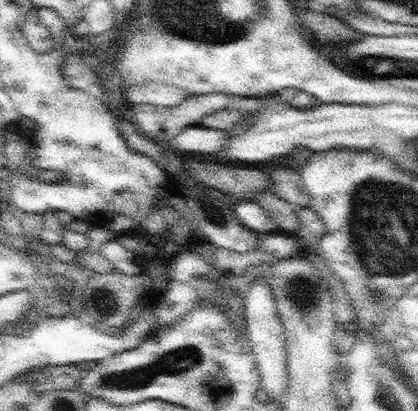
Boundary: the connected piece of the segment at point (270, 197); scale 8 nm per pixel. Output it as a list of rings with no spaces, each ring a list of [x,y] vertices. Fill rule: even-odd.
[[[267,189],[265,193],[257,193],[251,199],[267,211],[269,217],[279,225],[278,231],[293,236],[295,231],[299,229],[299,216],[294,207],[287,203],[283,198],[275,194],[272,189]]]

